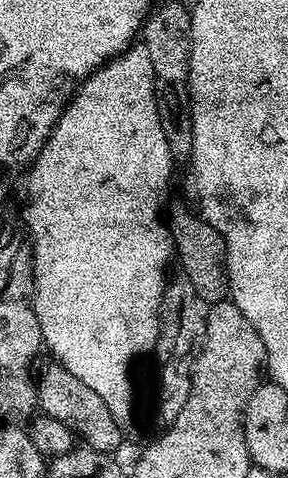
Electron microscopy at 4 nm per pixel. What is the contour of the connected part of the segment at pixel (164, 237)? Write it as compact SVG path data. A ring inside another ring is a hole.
M133 44L123 54L118 54L104 65L97 66L94 73L77 85L68 100L68 105L56 121L56 126L48 137L48 143L40 149L40 155L36 157L26 174L26 190L34 195L34 200L26 211L31 215L32 229L36 232L37 260L36 268L30 273L30 297L39 337L40 334L44 337L45 344L52 349L51 357L55 361L74 372L74 376L78 376L78 380L82 380L86 388L94 388L94 392L102 396L106 408L110 408L110 416L114 416L114 420L124 432L136 426L136 398L132 395L132 378L128 375L128 369L132 366L132 357L135 354L140 354L143 350L151 351L156 345L160 327L160 301L164 295L166 275L169 273L168 261L171 263L174 258L172 236L168 233L168 224L162 213L162 207L165 205L164 193L167 192L168 181L172 178L172 164L174 157L162 130L162 121L158 118L154 68L150 65L150 52L146 52L142 44Z

